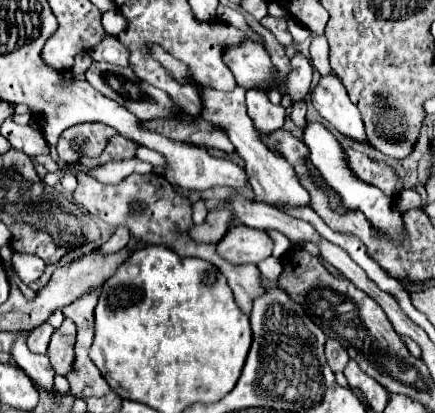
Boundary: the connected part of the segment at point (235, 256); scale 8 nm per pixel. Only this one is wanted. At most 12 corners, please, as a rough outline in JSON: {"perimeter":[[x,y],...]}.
{"perimeter":[[231,226],[217,244],[231,264],[259,264],[273,252],[267,230]]}

